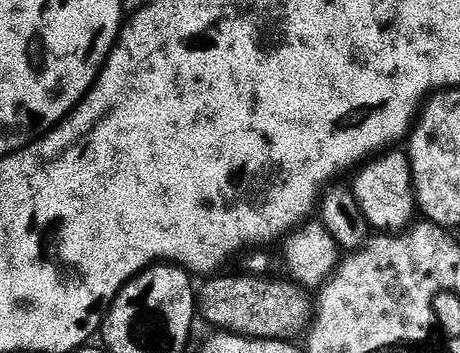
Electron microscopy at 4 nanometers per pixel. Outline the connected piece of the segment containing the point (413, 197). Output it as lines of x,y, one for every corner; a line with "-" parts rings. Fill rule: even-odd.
390,150
369,161
352,185
352,193
360,204
365,218
379,233
403,233
409,229
417,215
417,195
414,192
413,174
407,153

